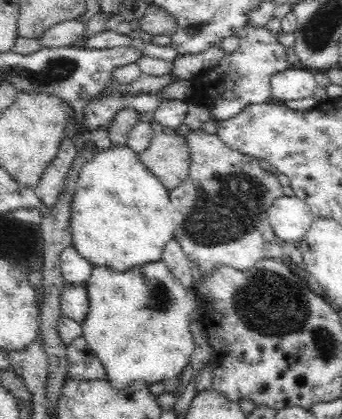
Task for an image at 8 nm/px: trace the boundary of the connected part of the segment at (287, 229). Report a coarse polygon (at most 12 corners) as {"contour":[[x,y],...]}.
{"contour":[[297,197],[267,210],[278,239],[297,243],[316,219]]}

